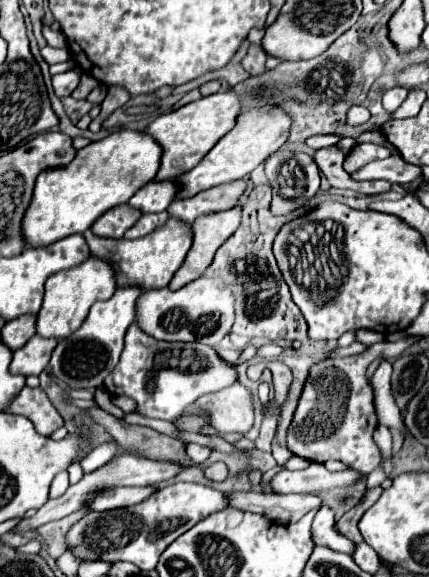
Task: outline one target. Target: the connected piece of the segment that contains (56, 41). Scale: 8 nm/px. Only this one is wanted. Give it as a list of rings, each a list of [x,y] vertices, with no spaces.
[[[43,25],[42,33],[49,46],[55,48],[67,47],[66,37],[60,30],[54,31],[50,26]]]

